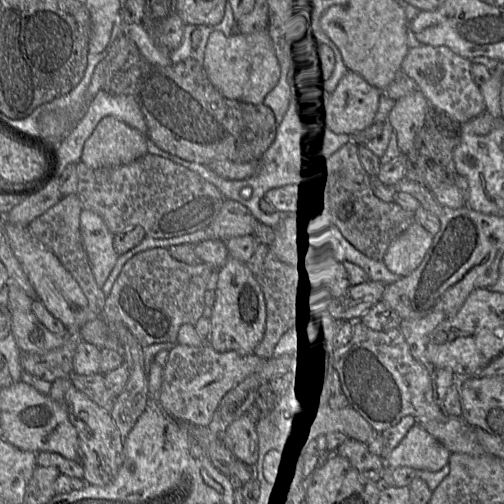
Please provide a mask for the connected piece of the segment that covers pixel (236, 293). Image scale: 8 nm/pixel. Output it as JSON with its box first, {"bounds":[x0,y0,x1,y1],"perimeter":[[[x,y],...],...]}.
{"bounds":[209,257,266,354],"perimeter":[[[229,257],[218,270],[215,301],[212,307],[209,344],[217,352],[253,354],[264,336],[266,305],[261,287],[245,263]]]}

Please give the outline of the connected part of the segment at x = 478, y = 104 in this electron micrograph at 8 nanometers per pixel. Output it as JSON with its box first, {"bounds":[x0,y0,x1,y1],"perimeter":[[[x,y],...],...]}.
{"bounds":[401,45,486,123],"perimeter":[[[420,45],[409,47],[401,69],[411,78],[429,105],[445,111],[459,123],[466,123],[486,111],[481,89],[471,74],[471,61],[445,46]]]}

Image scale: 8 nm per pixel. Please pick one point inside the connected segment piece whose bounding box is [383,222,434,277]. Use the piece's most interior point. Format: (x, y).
(406, 252)

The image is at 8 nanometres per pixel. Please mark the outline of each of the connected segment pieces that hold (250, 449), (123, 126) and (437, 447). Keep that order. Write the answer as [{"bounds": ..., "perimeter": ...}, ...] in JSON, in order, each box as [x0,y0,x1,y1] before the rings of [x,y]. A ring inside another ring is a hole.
[{"bounds":[221,413,259,465],"perimeter":[[[253,413],[243,414],[233,420],[221,441],[237,459],[254,465],[258,459],[259,447]]]},{"bounds":[80,116,147,169],"perimeter":[[[106,116],[84,143],[80,161],[96,169],[128,164],[147,153],[142,133],[114,116]]]},{"bounds":[385,423,451,471],"perimeter":[[[418,423],[385,459],[387,467],[411,467],[415,470],[439,471],[448,464],[451,452]]]}]

